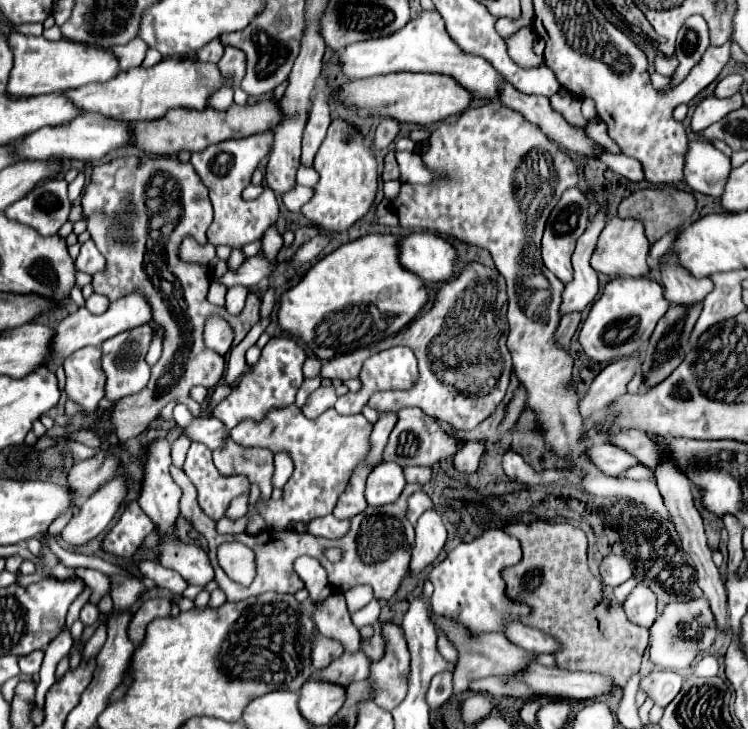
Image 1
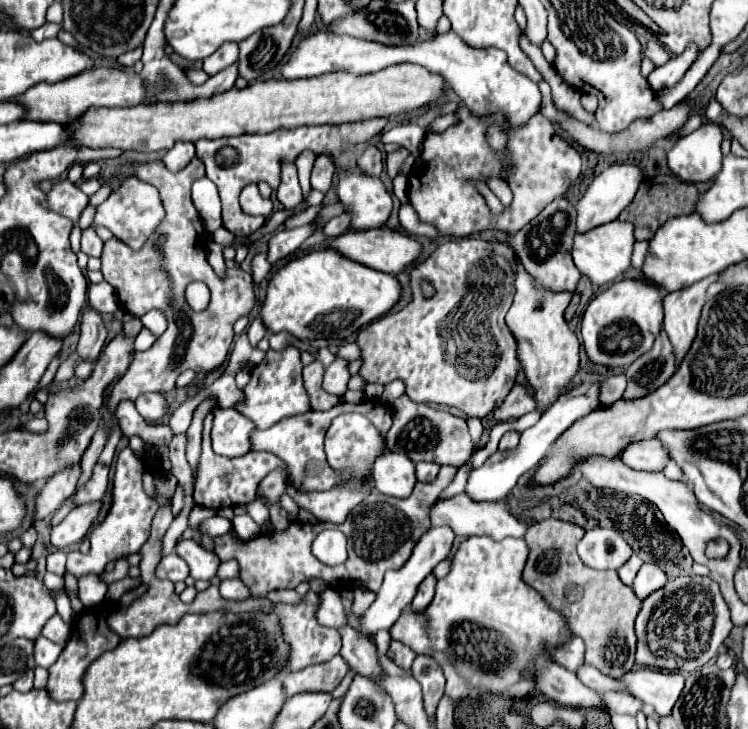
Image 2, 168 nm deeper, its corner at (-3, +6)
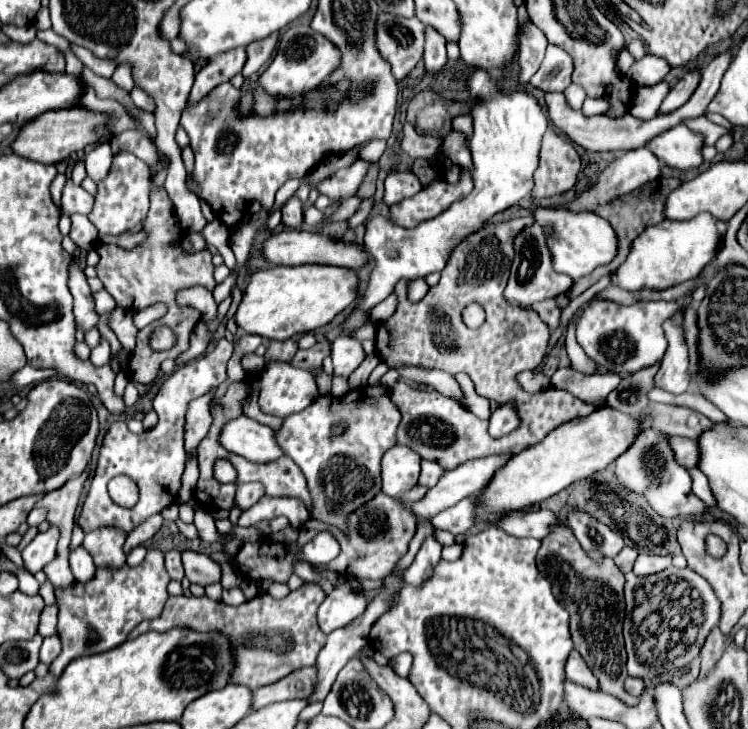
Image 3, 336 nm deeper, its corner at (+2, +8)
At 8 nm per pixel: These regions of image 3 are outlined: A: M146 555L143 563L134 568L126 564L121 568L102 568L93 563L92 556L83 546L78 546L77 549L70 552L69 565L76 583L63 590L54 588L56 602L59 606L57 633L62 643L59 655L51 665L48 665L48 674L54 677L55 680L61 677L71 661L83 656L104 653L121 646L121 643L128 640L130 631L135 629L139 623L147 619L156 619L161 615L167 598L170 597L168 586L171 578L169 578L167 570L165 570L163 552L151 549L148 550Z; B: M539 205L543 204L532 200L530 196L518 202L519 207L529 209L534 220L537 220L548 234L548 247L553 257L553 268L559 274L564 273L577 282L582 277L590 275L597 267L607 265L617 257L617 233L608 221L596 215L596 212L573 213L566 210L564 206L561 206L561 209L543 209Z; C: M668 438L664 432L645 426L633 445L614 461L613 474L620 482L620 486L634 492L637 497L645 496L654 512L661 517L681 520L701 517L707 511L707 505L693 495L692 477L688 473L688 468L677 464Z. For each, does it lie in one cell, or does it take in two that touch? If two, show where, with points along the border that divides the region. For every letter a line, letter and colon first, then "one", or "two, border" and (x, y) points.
A: two, border (96, 566), (91, 579), (87, 582), (76, 582)
B: one
C: one

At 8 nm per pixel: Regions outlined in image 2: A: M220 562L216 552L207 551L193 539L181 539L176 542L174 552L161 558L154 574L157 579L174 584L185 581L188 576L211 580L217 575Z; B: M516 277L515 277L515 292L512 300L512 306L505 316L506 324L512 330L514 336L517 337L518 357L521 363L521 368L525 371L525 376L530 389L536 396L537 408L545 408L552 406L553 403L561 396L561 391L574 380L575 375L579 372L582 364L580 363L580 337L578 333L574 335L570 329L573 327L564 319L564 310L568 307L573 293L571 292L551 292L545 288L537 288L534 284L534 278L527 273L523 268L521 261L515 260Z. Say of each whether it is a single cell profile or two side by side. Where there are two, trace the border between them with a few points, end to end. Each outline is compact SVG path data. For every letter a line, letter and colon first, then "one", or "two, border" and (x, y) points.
A: two, border (174, 552), (187, 565), (189, 575)
B: one

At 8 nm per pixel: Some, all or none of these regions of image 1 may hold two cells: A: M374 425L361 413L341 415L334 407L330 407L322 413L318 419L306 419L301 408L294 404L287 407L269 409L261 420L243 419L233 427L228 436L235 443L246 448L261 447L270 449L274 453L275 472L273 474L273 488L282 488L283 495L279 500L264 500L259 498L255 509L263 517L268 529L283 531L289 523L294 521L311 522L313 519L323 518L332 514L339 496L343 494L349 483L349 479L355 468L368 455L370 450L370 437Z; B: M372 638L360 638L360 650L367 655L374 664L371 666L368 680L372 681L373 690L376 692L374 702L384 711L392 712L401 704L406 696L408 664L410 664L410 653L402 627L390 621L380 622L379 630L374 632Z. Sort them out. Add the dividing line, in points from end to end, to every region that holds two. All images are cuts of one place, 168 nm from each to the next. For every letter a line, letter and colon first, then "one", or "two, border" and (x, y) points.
A: two, border (274, 453), (278, 450), (285, 450), (294, 464), (292, 475), (282, 488)
B: two, border (379, 629), (383, 640), (383, 652), (375, 662)

